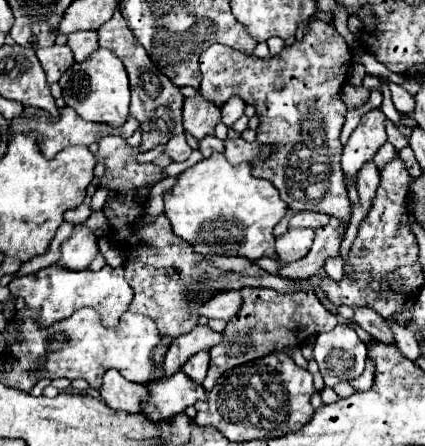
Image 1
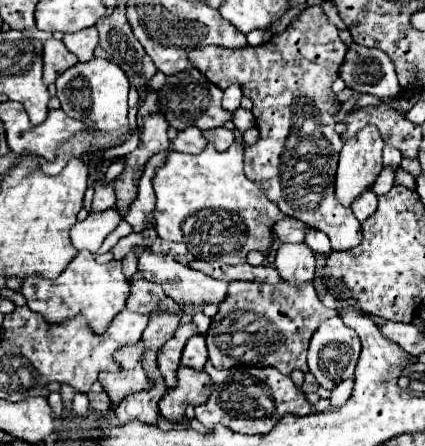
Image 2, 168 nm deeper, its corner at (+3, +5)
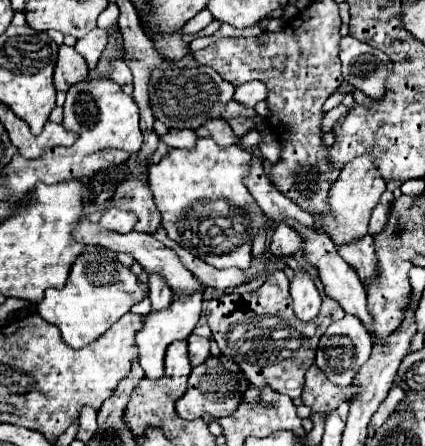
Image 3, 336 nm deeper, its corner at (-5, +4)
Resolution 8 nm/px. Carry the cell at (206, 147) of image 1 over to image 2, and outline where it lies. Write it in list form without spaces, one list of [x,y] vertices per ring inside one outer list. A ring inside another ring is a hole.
[[[188,127],[178,133],[178,137],[172,141],[172,149],[180,153],[202,153],[208,141],[204,139],[204,133],[198,127]]]

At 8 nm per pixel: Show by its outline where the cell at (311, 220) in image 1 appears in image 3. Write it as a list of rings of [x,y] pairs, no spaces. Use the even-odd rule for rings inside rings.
[[[278,224],[270,238],[268,252],[274,256],[292,256],[294,252],[300,250],[300,244],[302,244],[302,240],[296,230],[292,230],[286,224]]]

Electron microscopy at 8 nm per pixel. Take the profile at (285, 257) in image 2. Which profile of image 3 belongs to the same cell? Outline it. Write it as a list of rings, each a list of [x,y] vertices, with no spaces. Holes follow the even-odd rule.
[[[296,274],[294,282],[290,284],[290,294],[294,300],[292,306],[294,306],[294,314],[298,320],[308,322],[318,316],[322,298],[320,298],[320,292],[318,292],[316,284],[312,282],[310,274],[304,274],[304,276]]]

